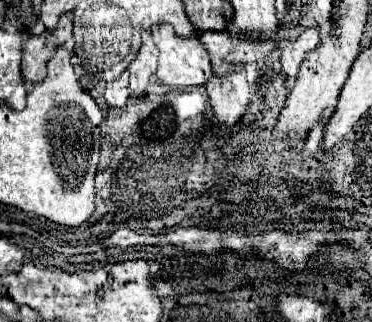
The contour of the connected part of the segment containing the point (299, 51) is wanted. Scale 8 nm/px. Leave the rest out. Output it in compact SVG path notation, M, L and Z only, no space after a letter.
M319 26L307 28L299 38L287 44L287 48L281 54L281 72L289 78L297 76L297 70L305 58L305 54L319 44Z

